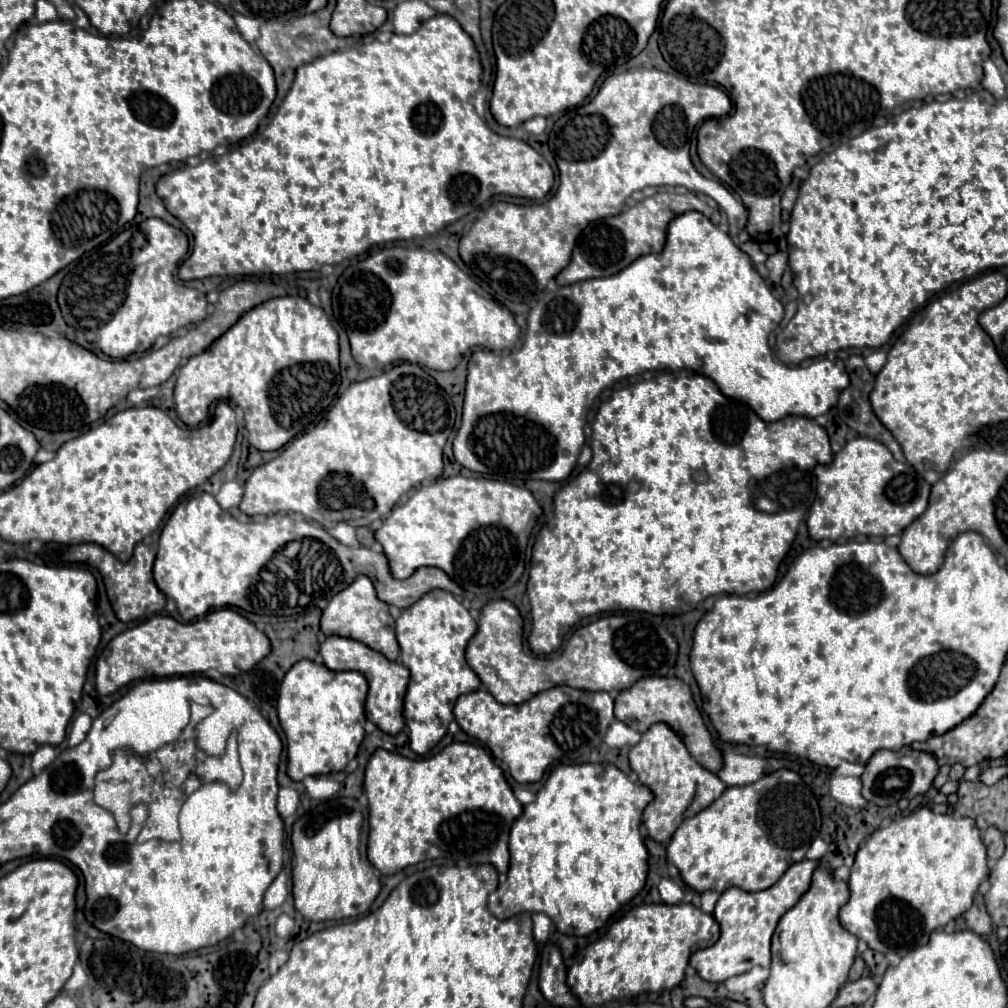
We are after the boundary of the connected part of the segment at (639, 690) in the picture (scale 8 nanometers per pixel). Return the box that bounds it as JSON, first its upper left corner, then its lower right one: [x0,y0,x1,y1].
[615,677,723,773]

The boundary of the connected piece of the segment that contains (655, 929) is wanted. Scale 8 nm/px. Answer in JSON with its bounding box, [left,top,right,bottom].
[567,903,713,1007]

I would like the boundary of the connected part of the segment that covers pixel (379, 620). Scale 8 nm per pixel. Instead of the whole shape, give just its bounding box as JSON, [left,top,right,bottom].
[321,575,399,661]

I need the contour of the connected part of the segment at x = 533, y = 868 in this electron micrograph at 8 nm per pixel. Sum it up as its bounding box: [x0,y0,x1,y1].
[489,763,653,937]

